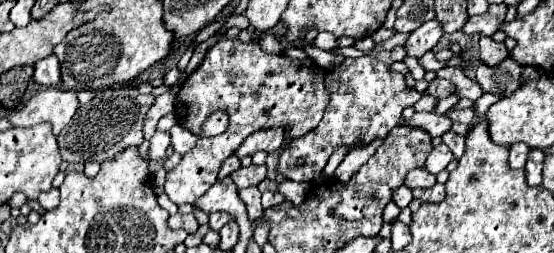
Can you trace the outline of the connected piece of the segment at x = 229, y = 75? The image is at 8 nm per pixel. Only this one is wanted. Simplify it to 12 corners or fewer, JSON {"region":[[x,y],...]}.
{"region":[[222,36],[176,96],[200,138],[164,192],[194,204],[224,158],[264,128],[314,130],[326,68]]}

